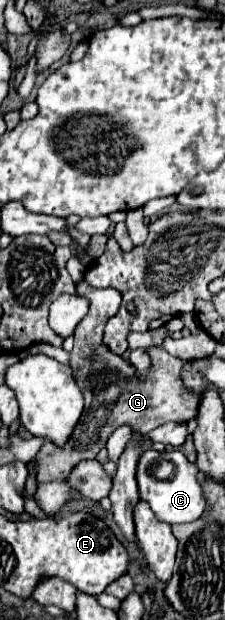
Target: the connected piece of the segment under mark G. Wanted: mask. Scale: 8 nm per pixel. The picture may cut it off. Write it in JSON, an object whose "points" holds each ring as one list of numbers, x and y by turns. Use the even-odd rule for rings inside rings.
{"points":[[84,278,76,284,78,296,88,298,90,302,88,314,82,318,82,322,76,326,74,334,74,348,70,352,70,366,74,370,76,384,80,386,86,406,84,414,74,428,74,434,70,442,64,446,64,450,58,450,50,444,42,444,36,458,36,480,38,482,48,482,54,478,68,478,72,468,82,462,96,458,96,454,106,446,108,436,118,428,118,426,132,426,140,430,142,434,148,434,150,430,166,424,166,422,188,422,198,414,198,400,192,394,186,394,182,390,182,380,178,380,178,374,182,370,180,358,168,354,166,350,160,348,150,348,148,354,152,358,152,368,150,374,146,376,144,382,138,380,136,368,126,362,122,356,116,356,106,348,103,343,103,331,106,322,114,316,121,305,122,298,116,290,110,288,92,288,90,284,84,282]]}

